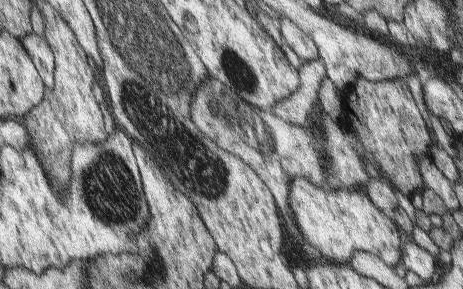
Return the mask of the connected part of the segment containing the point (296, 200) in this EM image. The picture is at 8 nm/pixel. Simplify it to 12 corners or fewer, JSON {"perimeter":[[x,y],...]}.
{"perimeter":[[304,177],[289,203],[304,241],[327,261],[354,253],[402,262],[402,235],[357,189]]}

